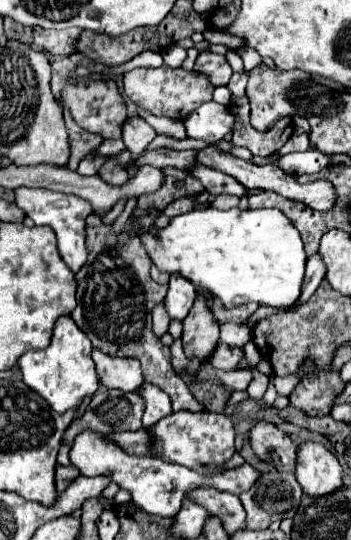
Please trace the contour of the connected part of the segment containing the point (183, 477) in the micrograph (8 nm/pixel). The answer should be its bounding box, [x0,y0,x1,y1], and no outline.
[70,431,260,517]

